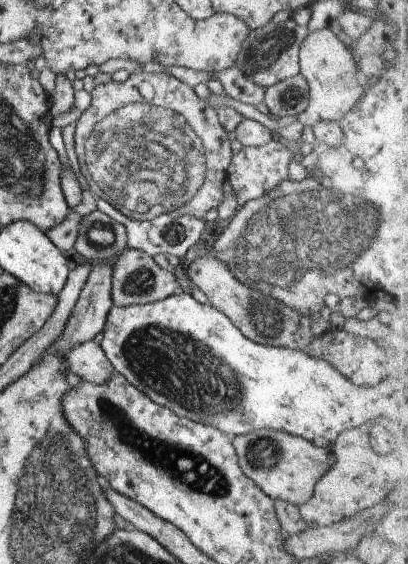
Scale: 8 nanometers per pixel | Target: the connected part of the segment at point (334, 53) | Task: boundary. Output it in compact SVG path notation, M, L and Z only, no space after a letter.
M330 26L308 34L298 45L298 74L308 87L307 107L295 116L295 121L311 127L317 120L338 122L352 110L366 87L356 75L356 64L351 51L331 32Z

